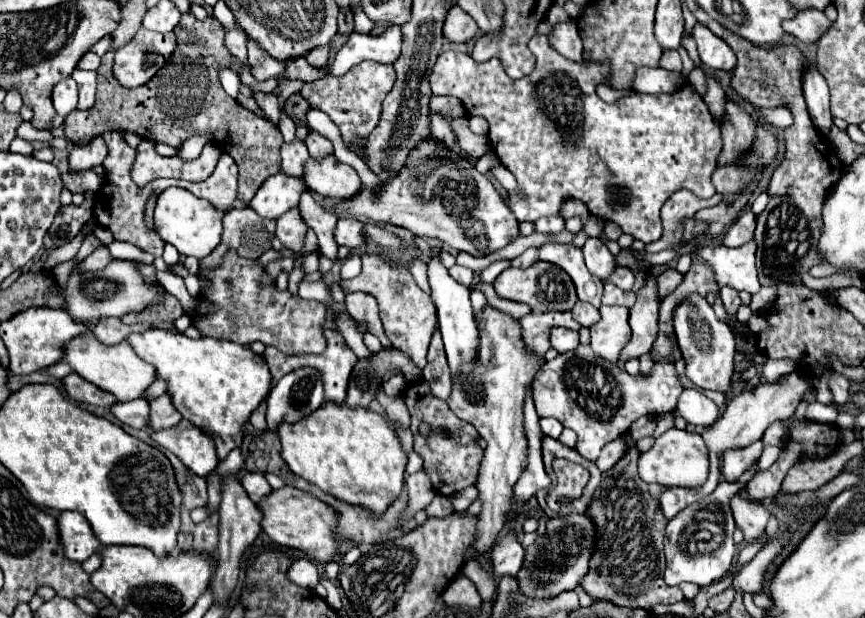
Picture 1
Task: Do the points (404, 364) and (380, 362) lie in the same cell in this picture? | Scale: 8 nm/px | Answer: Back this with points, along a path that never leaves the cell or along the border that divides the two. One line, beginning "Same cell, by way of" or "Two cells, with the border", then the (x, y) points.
Same cell, by way of (391, 367)

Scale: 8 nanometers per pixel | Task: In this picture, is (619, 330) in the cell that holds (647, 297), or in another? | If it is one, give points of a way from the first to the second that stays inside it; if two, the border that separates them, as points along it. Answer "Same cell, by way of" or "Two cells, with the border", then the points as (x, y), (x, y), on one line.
Two cells, with the border (616, 363), (618, 361), (618, 358), (620, 357), (623, 347), (625, 347), (625, 345), (630, 341), (631, 328), (628, 322), (630, 308)

